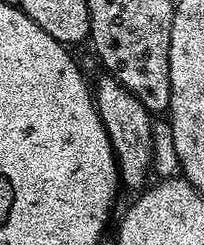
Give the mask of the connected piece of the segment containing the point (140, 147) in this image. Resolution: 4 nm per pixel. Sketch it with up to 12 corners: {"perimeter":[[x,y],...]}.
{"perimeter":[[104,76],[94,101],[121,183],[140,192],[152,170],[153,115]]}

